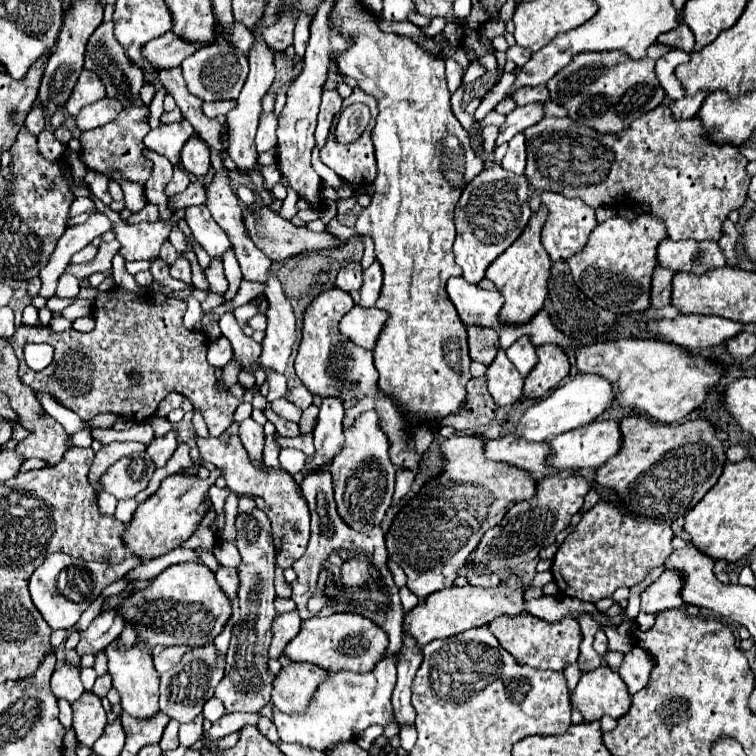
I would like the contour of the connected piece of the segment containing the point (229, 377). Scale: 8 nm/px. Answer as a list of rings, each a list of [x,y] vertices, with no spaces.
[[[231,359],[231,361],[223,367],[223,381],[219,381],[217,387],[219,387],[219,389],[229,389],[231,385],[235,385],[239,371],[241,371],[241,361]]]

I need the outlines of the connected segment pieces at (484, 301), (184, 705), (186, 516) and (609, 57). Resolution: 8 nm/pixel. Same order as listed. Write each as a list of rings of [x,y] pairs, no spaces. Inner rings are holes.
[[[453,277],[447,283],[447,293],[465,325],[499,325],[499,311],[505,301],[499,291],[487,291],[467,283],[463,277]]]
[[[213,643],[191,647],[183,655],[179,665],[161,675],[161,697],[159,697],[161,713],[179,723],[193,721],[203,711],[203,705],[213,697],[215,687],[223,679],[223,669],[225,669],[225,657],[217,651]]]
[[[213,469],[207,479],[201,479],[197,475],[185,475],[185,473],[173,473],[163,479],[161,487],[137,507],[129,529],[123,535],[125,545],[141,559],[155,559],[175,547],[181,547],[197,529],[201,519],[211,507],[209,501],[209,487],[215,483],[217,477],[221,477],[221,469]]]
[[[655,43],[655,45],[651,45],[649,55],[643,57],[643,59],[639,59],[639,61],[631,59],[629,55],[623,55],[623,51],[583,51],[583,53],[575,55],[575,59],[571,59],[571,63],[569,63],[567,67],[563,67],[563,71],[559,71],[559,73],[547,83],[549,93],[551,93],[551,101],[565,105],[565,107],[569,109],[569,117],[571,117],[573,121],[581,123],[581,125],[593,127],[593,129],[599,131],[599,133],[619,133],[619,131],[623,131],[625,127],[629,127],[637,117],[645,115],[647,111],[651,111],[651,109],[655,109],[657,105],[663,103],[665,91],[663,91],[663,87],[659,85],[659,79],[657,79],[657,87],[653,87],[653,93],[651,93],[651,95],[649,95],[643,87],[651,87],[651,85],[653,85],[653,81],[655,81],[655,77],[657,77],[657,75],[655,75],[655,61],[657,61],[663,53],[667,53],[667,51],[671,51],[671,49],[673,49],[673,47]],[[591,65],[607,65],[607,67],[605,67],[605,71],[601,73],[601,71],[589,69]]]

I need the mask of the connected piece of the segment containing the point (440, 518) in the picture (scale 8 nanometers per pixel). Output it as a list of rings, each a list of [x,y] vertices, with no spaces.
[[[477,435],[449,437],[441,445],[449,469],[429,481],[421,493],[399,511],[385,537],[389,557],[405,571],[407,587],[419,599],[451,587],[457,571],[477,549],[485,531],[505,517],[511,503],[531,499],[537,491],[537,481],[531,473],[519,471],[519,467],[511,467],[509,463],[491,463],[483,455],[483,443]]]

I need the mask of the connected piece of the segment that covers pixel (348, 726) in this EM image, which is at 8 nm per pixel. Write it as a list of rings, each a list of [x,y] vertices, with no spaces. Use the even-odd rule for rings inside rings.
[[[389,655],[387,659],[381,659],[373,671],[367,673],[353,673],[353,671],[327,671],[327,679],[317,687],[315,699],[307,705],[307,711],[287,715],[273,707],[273,723],[279,731],[281,741],[287,743],[301,743],[311,749],[325,751],[331,743],[337,741],[353,741],[363,729],[371,725],[383,723],[395,723],[401,731],[401,747],[409,753],[417,740],[415,725],[399,725],[393,707],[391,707],[391,693],[395,687],[395,671],[397,671],[397,659],[395,655]]]

